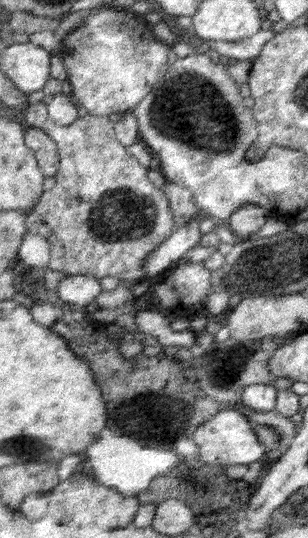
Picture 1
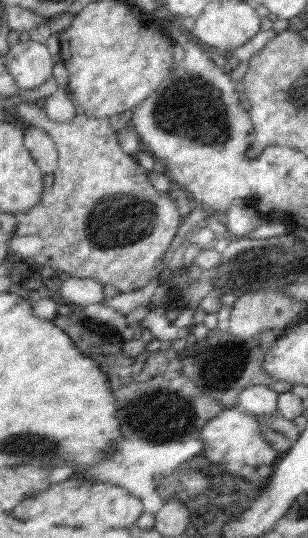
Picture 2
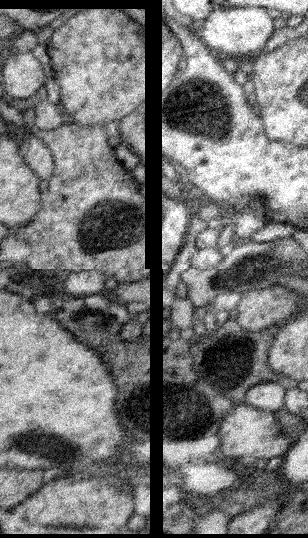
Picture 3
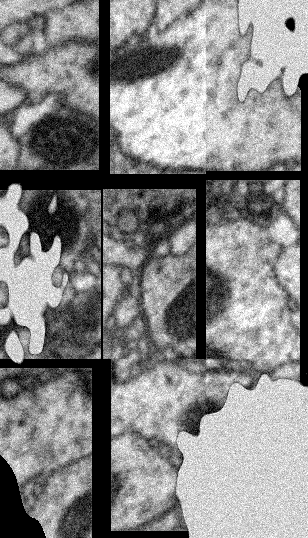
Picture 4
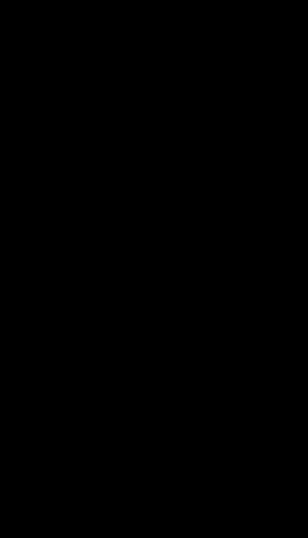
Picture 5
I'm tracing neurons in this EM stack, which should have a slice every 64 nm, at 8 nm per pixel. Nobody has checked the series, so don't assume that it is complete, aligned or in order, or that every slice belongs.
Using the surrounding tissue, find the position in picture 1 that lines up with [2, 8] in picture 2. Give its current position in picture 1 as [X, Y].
[0, 10]

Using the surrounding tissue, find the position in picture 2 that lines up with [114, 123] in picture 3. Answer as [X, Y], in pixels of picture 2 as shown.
[123, 116]

